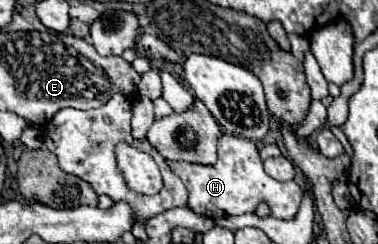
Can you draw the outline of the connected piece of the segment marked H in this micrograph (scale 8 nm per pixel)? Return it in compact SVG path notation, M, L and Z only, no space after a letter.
M222 133L218 139L218 161L216 165L196 165L188 161L166 161L170 171L178 175L186 189L188 189L188 209L194 213L200 213L204 217L216 219L216 217L228 217L228 215L244 215L255 213L260 203L266 203L270 207L270 217L290 221L294 219L302 189L294 181L280 183L264 173L263 163L256 143L250 139L234 137L228 133Z

